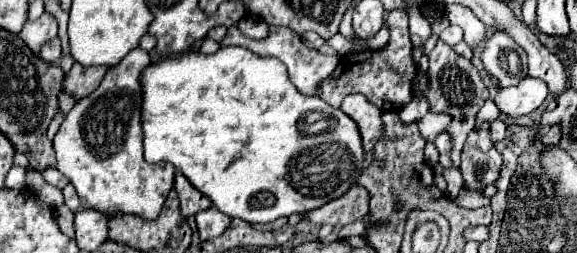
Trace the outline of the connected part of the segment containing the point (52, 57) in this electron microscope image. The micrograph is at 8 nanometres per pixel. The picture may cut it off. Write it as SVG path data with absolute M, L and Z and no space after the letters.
M58 36L53 38L51 42L47 42L41 56L43 56L43 60L47 64L57 64L59 62L59 58L61 58L61 40L59 40Z

